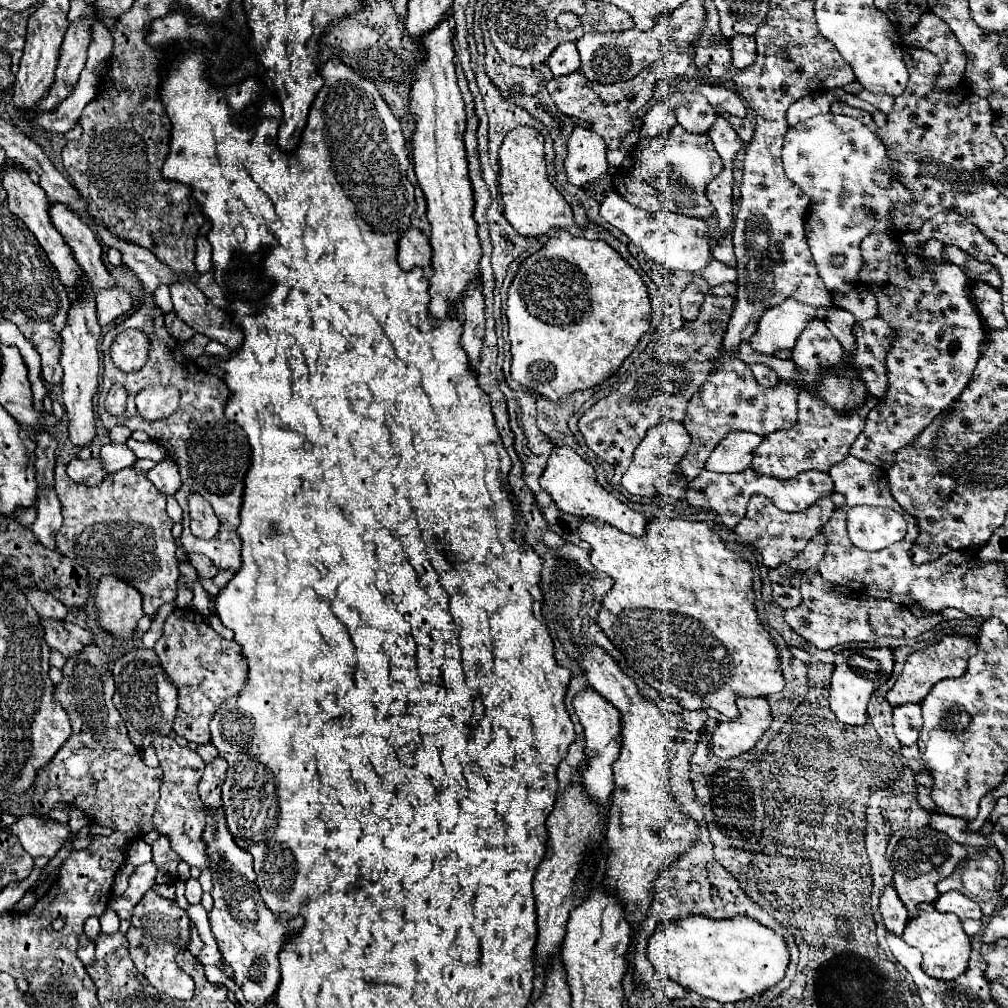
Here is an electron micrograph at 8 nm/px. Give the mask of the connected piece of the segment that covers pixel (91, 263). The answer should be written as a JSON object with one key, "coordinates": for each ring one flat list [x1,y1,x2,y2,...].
{"coordinates":[[53,203,49,207,49,217,53,227,63,235,67,245,73,249,75,261,93,283,93,291,115,287,113,277,109,275,109,271,101,261,103,247,97,241,91,227,73,211,69,211,63,203]]}

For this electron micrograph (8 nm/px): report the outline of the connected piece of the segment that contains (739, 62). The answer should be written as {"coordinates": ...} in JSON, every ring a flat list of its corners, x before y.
{"coordinates":[[737,33,729,39,731,53,733,53,733,65,737,69,745,69,755,59,755,37,747,37,743,33]]}

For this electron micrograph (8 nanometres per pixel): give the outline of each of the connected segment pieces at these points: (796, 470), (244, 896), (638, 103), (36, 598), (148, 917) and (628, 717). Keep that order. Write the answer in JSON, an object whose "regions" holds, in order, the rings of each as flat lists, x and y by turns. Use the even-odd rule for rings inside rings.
{"regions":[[[805,383,805,389,799,391,799,417,793,429,785,429,781,433,771,433,763,439,763,443,755,449,751,469,759,475,769,475,777,479,791,479,805,471,823,471,827,473,833,465,843,461,857,439,857,435,865,427,867,413,875,405,865,405,865,409,857,409,857,413,851,415,839,415,829,409,821,399,813,397,813,383]],[[207,807,207,827,203,831,203,841,207,845,207,855,211,859,209,871,213,875,213,909,209,911,211,931,219,945,219,951,225,963,233,969,233,977,243,987,245,999,259,1007,269,1003,277,985,279,985,279,961,277,953,285,941,285,935,293,929,297,931,303,925,301,915,283,921,277,913,267,909,259,889,255,885,253,857,249,851,241,849,225,821,225,807]],[[653,65,645,67,641,73,637,73,631,81,613,83,613,85,599,85,591,83,581,73,569,73,561,77,553,77,547,83,547,91,551,93,557,109,569,117,585,119,597,135,603,137,609,149,619,149,623,137,633,129,633,117,647,105,647,101,653,95,653,83,659,79,673,79,671,75,663,75,661,69,653,69]],[[23,587,21,589,29,601,29,605,39,613,39,617,51,617,51,619,65,619,67,609,65,605,55,599,51,593,35,589,35,587]],[[149,891,137,903,133,917,131,917,131,929,125,935,129,941,129,955,137,971,143,973,145,979,159,993,175,997,175,999,191,999,195,995,195,981,185,971,181,971,175,961,177,953,189,947,189,923,191,921,185,909,181,909,171,899,165,899,157,895,155,891]],[[557,625,559,639,565,645,565,651,579,659,579,665,587,671,589,685,607,699,621,713,621,755,613,763,615,771,615,791,609,807,609,821,605,829,605,847,607,847,607,877,605,883,615,889,619,899,627,907,627,919,635,925,643,919,649,907,649,889,657,879,657,873,675,861,681,853,689,851,689,845,697,841,695,819,681,813,675,805,667,775,665,761,667,751,665,743,659,739,663,715,647,699,639,695,637,685,627,677,613,657,603,649,587,647,583,655,577,655,569,633]]]}

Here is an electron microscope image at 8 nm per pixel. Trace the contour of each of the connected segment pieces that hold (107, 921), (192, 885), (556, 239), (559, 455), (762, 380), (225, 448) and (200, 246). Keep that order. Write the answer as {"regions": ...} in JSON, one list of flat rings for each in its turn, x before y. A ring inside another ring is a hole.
{"regions":[[[109,907,99,917,99,921,103,933,111,934,119,930,120,920,117,914]],[[189,879,187,881,187,889,185,889,185,897,189,903,201,903,201,895,203,895,203,889,199,885,197,879]],[[559,229,537,253,519,265,509,287,507,319,513,355,511,377,519,385,557,401,565,393,599,385,621,367,641,335,649,329,651,303,647,285,639,273,613,247,605,241,573,237,565,229]],[[561,445,561,447,555,447,547,459,547,467,539,479,541,487,551,495,551,499,555,501,555,505,565,511,565,513,571,513,571,515,577,515,577,517,597,517,617,529,621,529,623,533,629,533,629,535,643,535,645,533,645,525,647,525,647,519,639,513,639,511,633,511,629,509,625,503,621,503,619,499,615,499,611,493,607,493,599,483,597,483,597,475,595,475,595,469,583,461,571,447,567,445]],[[761,363,750,364,749,367,760,385,763,385,763,387,773,387,775,385,777,375,773,373,773,369,769,369]],[[144,291,139,309,129,319,125,319,123,323,111,327,105,333,103,343,101,343,101,351,103,351,103,385,101,385,101,393,99,393,97,415,99,415,99,421,103,423,103,427,107,431,113,429,115,425,125,425,129,429,143,429,151,437,151,441,155,441,155,443,159,443,159,445,165,447,167,457,177,463,179,473,181,473,181,481,183,481,183,485,175,493,175,499,179,501,181,509,185,511,183,521,181,521,183,523,181,543,185,547,185,553,187,555,189,553,207,555,219,571,233,571,233,573,237,573,241,569,241,557,239,557,241,541,239,541,239,537,237,537,235,531,239,527,239,509,241,509,241,495,243,495,243,477,245,477,245,473,249,469,249,443,247,443,247,437,245,437,243,429,237,423,227,421,225,415,223,415,223,405,227,401,229,389,223,385,223,381,221,381,221,387,219,387,219,377,217,375,207,373,195,361,187,359,181,353,177,339,165,327,163,315,165,313,155,303,154,297],[125,328,143,329,151,337,149,361,137,373,123,373,121,369,117,369,113,365,111,355,109,355,111,341],[113,383,121,383,127,389,127,411,123,413,123,417,113,417,113,415,109,415,103,409,103,399,109,393,109,389,113,387],[151,383,175,385,181,391,179,409,171,417,161,419,161,421,155,421,155,423,141,421,141,417,135,411,135,403,133,403,135,395,143,387,147,387],[193,491,199,493,199,495,203,495,211,503,215,515,221,521,219,535,213,537,213,539,209,539,209,541,197,539,189,531,187,495,193,493]],[[205,237,197,239,197,257,195,257,195,265,199,269,199,273,207,273,211,269,211,245]]]}

